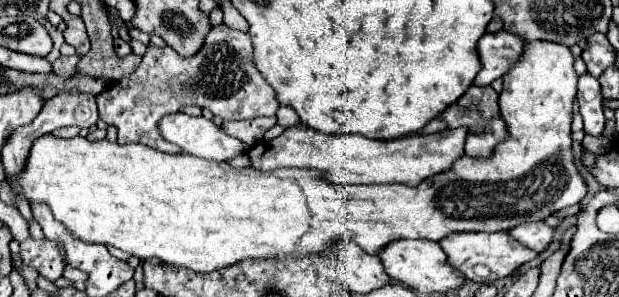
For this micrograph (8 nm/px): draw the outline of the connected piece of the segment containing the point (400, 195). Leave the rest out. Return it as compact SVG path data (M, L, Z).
M526 41L526 53L504 77L504 91L500 93L500 115L508 129L506 141L498 143L486 159L462 155L454 161L454 167L422 181L418 187L338 185L326 181L316 169L234 169L228 163L186 153L168 155L138 143L118 145L106 139L60 139L54 135L34 141L26 169L16 177L16 183L30 203L46 203L54 217L82 241L114 245L140 259L160 257L162 263L200 273L224 269L244 259L324 255L336 241L354 241L366 253L378 255L390 241L428 239L438 243L450 233L460 231L510 231L520 223L542 221L564 207L578 205L586 197L588 187L576 169L572 153L574 99L576 71L570 49L550 41Z

